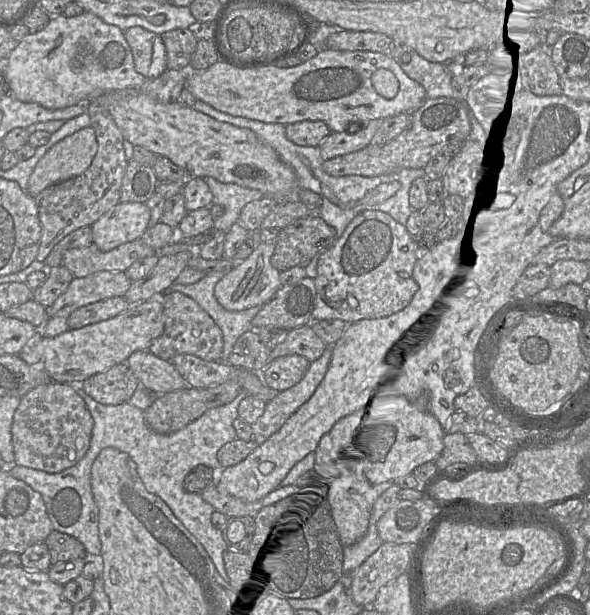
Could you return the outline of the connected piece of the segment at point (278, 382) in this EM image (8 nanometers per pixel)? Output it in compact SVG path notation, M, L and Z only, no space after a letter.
M297 354L277 357L265 367L265 381L270 388L285 391L302 380L310 364L310 360Z

